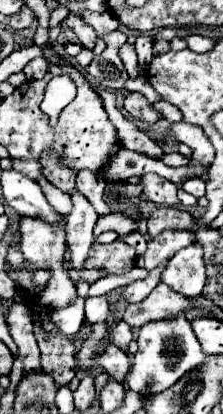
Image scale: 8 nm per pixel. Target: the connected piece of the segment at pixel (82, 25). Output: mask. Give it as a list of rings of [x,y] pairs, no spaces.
[[[80,16],[67,17],[67,26],[77,35],[84,48],[92,50],[94,48],[94,40],[97,40],[96,33],[89,24],[86,24]]]

